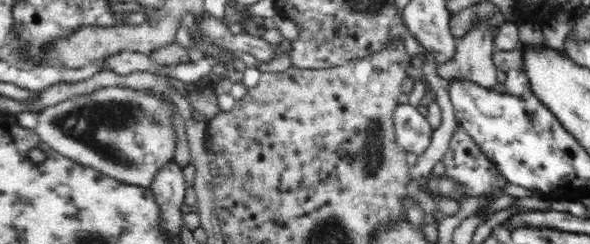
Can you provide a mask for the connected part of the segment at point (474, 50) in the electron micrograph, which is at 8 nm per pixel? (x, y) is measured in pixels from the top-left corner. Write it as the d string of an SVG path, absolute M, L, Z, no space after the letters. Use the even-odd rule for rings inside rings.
M479 19L463 37L456 39L455 57L439 64L437 74L448 82L466 79L492 89L498 82L493 40L492 26Z

